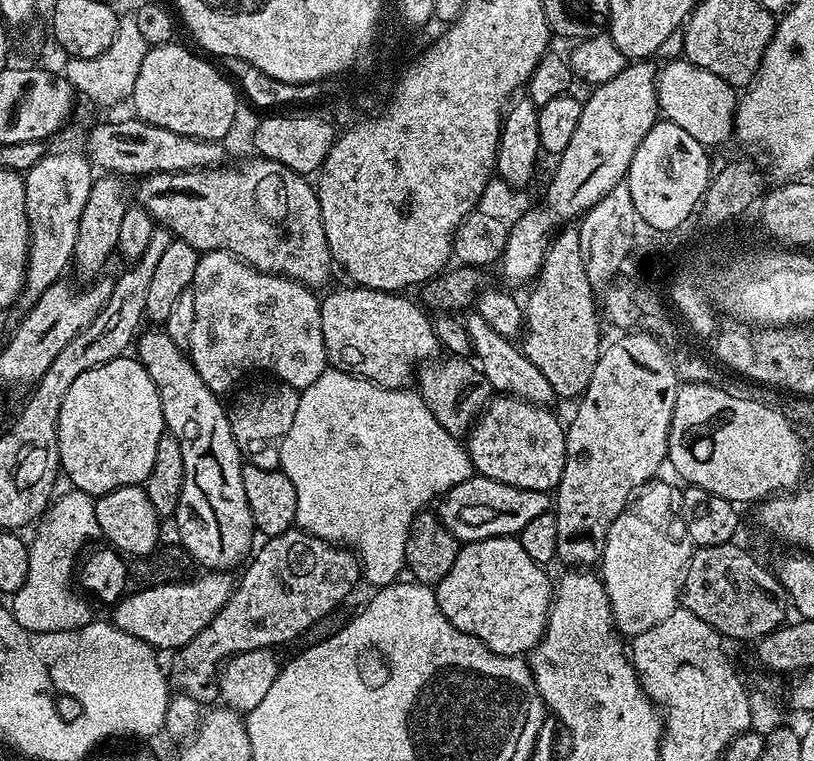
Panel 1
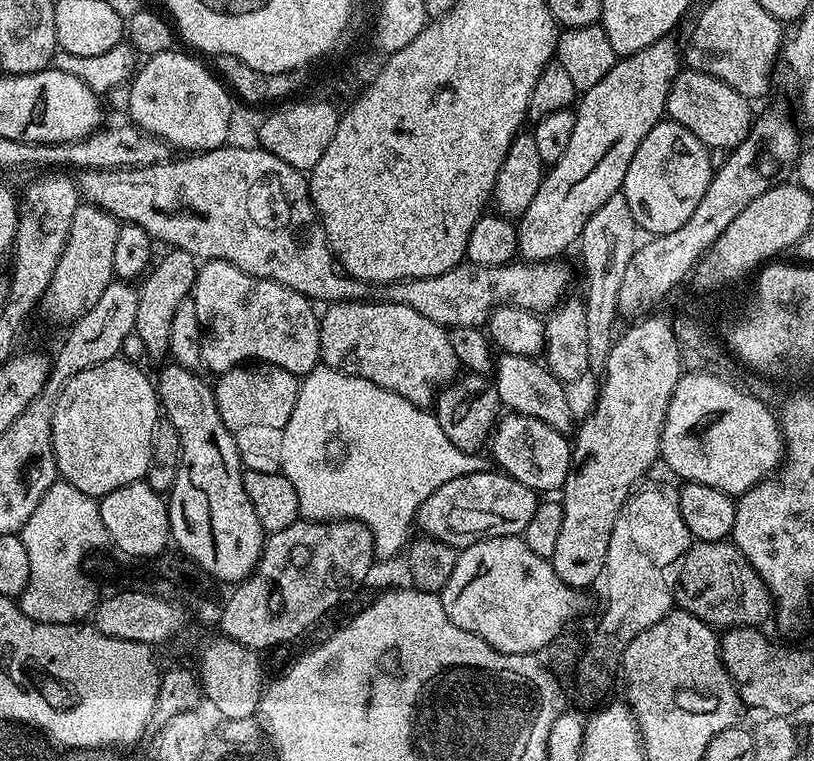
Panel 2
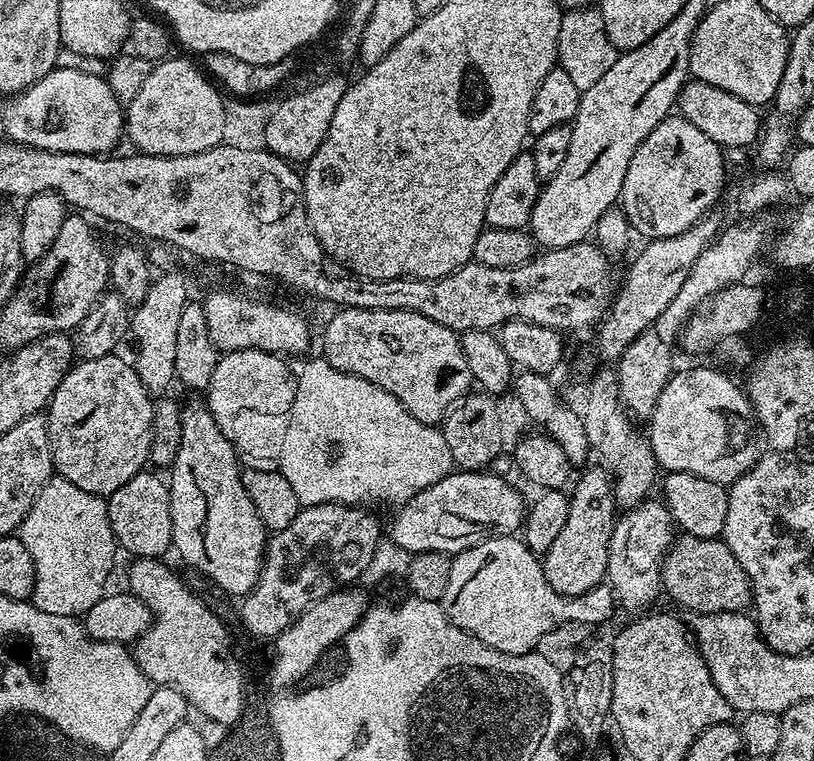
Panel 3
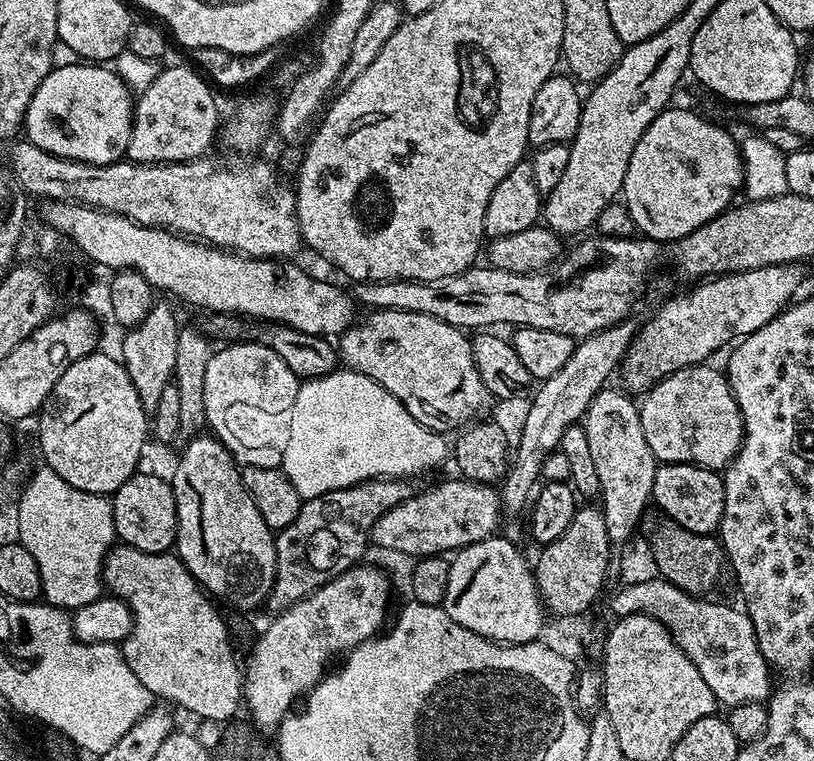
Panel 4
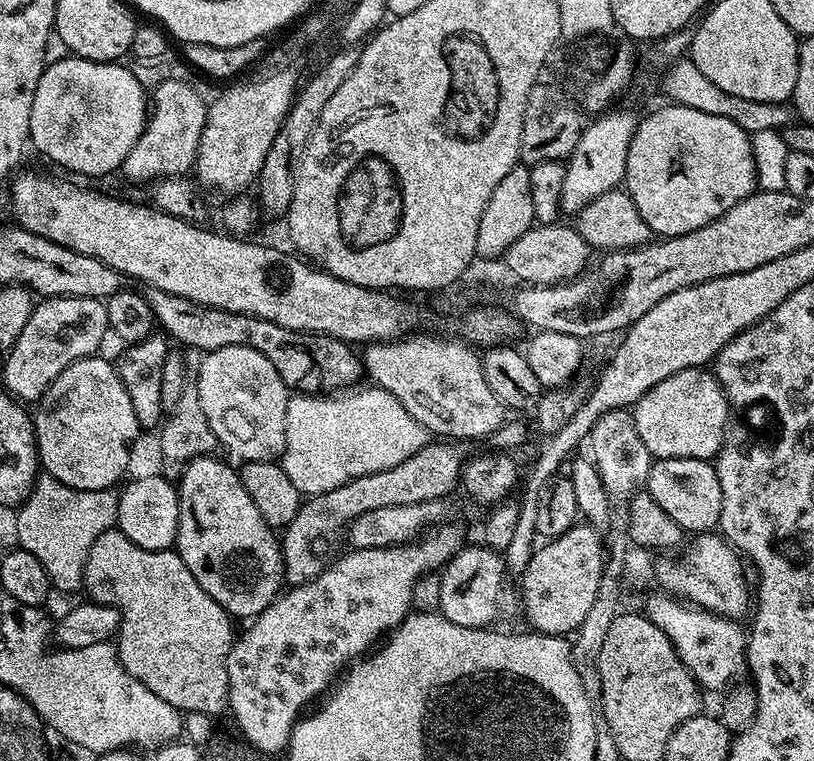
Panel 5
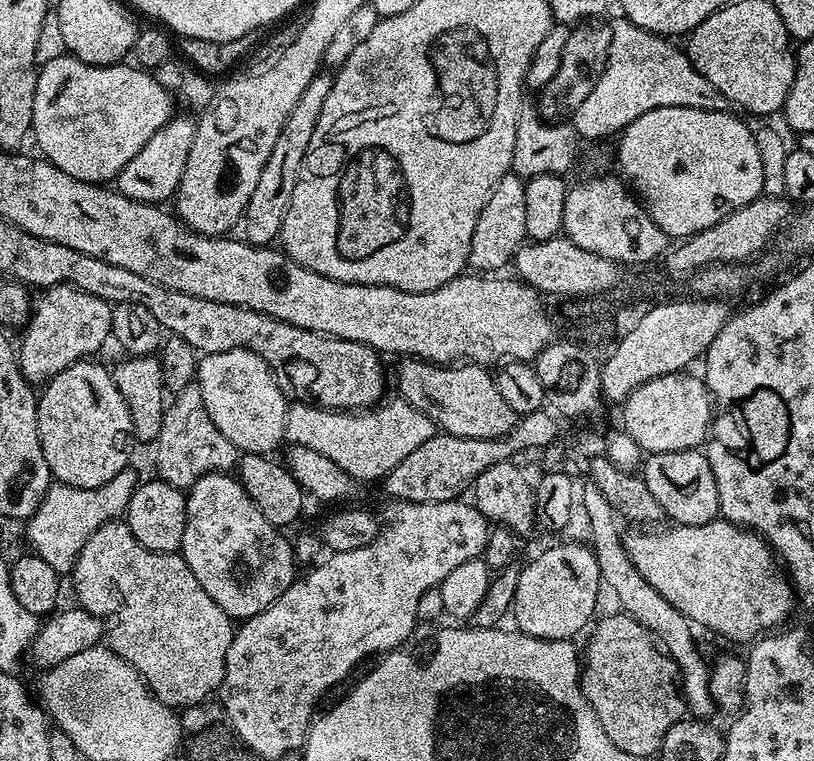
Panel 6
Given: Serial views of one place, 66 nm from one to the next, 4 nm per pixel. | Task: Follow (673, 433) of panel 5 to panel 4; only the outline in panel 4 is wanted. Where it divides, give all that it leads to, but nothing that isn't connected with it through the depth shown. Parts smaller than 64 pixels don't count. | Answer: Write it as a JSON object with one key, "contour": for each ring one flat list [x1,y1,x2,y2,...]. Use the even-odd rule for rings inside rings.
{"contour":[[705,362,671,372,643,393,638,404,642,429,657,461,723,470,740,451,744,442,744,418,727,375,712,366]]}

